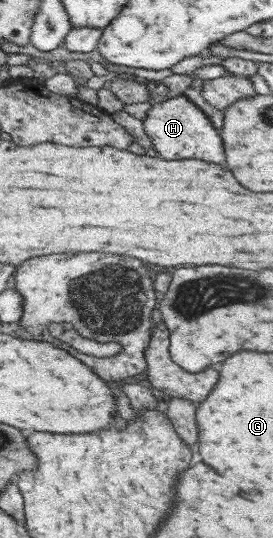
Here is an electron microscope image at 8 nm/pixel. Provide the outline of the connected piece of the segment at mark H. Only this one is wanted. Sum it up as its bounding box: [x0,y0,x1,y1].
[143,95,226,164]

